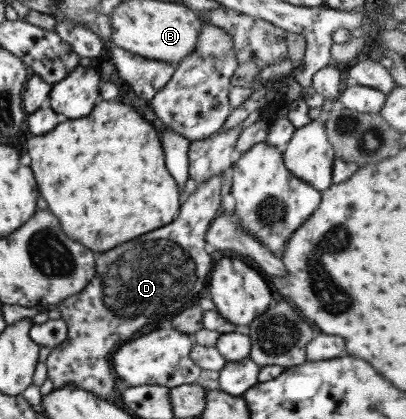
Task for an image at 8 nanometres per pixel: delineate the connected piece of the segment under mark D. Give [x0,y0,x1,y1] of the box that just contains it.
[44,172,221,403]

